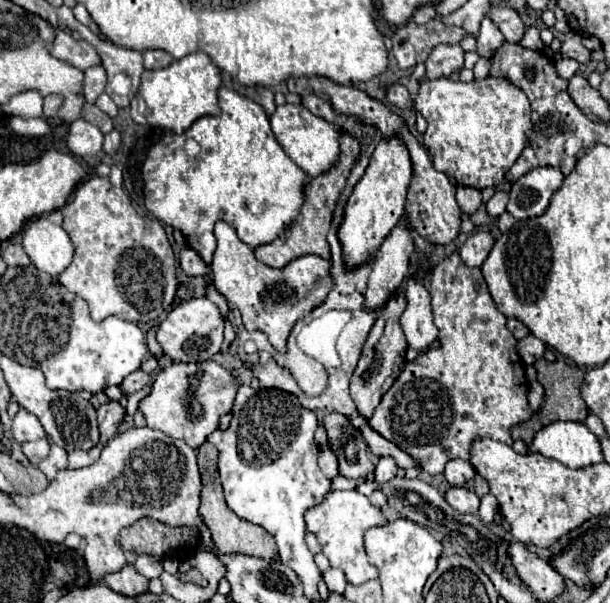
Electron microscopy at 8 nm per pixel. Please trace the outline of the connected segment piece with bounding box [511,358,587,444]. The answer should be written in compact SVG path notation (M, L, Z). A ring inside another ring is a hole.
M545 358L537 360L533 366L535 366L535 370L537 370L537 380L539 380L541 386L545 388L545 396L543 396L541 408L539 408L537 412L533 412L533 416L531 416L527 422L523 422L523 424L519 424L517 428L511 430L513 440L521 438L521 440L525 440L527 444L531 444L531 438L533 438L533 434L535 434L539 428L543 428L543 426L547 426L547 424L551 424L551 422L555 422L555 420L575 420L575 422L581 422L581 420L585 420L585 416L587 416L587 406L585 406L585 402L583 402L583 398L581 398L581 394L579 394L579 388L581 388L583 376L585 376L585 372L583 372L581 368L577 368L575 364L569 366L565 360L547 362Z

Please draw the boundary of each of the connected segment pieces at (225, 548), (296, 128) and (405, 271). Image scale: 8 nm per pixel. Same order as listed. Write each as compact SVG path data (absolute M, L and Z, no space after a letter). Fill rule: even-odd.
M205 442L201 448L197 448L197 460L199 460L199 470L201 470L201 480L203 480L199 516L203 518L203 524L211 530L213 544L215 544L217 552L221 552L221 554L247 554L247 556L255 556L255 558L275 560L277 558L277 544L275 544L273 536L257 524L241 520L235 512L231 512L227 508L225 498L223 498L219 472L217 472L217 448L213 444Z
M295 104L277 106L271 124L273 124L273 134L275 134L277 142L283 146L285 154L307 176L321 176L321 172L325 172L325 168L333 168L333 164L337 164L337 152L341 152L339 144L341 144L341 132L343 132L337 124L315 116L303 104L299 104L299 106L295 106Z
M407 222L397 224L375 254L365 294L367 308L381 308L389 300L389 296L401 288L403 280L409 276L409 260L413 252L415 244L411 228L407 226Z

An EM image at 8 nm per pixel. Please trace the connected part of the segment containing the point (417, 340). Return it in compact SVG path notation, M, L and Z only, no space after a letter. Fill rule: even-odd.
M411 276L405 282L407 308L401 316L401 328L407 336L407 342L417 352L425 352L437 340L437 326L433 324L429 290L423 284L421 276Z

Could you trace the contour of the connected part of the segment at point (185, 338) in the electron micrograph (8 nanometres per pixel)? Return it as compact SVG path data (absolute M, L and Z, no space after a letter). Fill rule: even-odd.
M191 298L175 306L169 316L161 322L157 340L167 356L175 362L203 362L211 360L223 344L223 316L219 308L207 298Z

